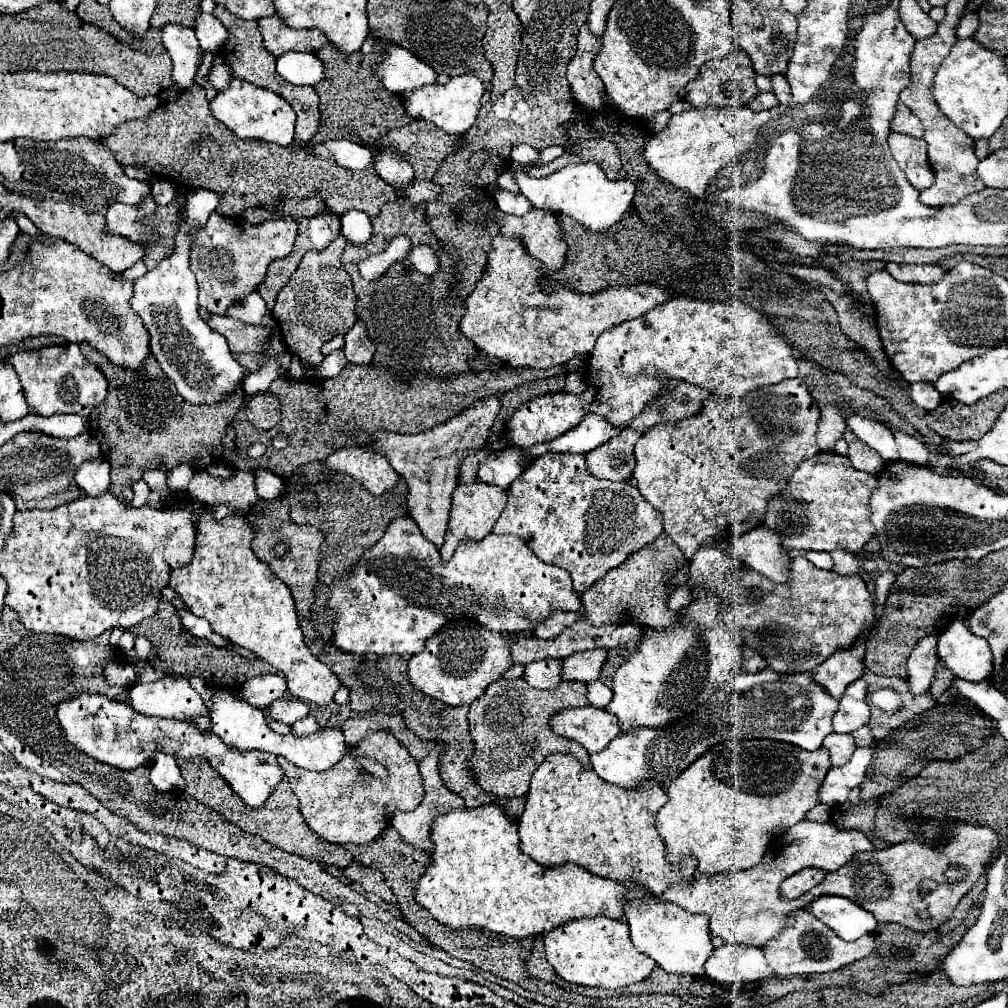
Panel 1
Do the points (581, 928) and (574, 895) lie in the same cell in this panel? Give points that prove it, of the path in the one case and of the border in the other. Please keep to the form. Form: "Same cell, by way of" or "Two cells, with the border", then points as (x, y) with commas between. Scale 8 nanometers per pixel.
Two cells, with the border (543, 936), (555, 928), (560, 928), (567, 922), (575, 921), (576, 919), (599, 916), (615, 919)

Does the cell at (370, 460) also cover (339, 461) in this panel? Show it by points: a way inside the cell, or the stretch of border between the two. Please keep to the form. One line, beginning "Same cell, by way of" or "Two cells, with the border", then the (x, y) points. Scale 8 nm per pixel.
Same cell, by way of (355, 463)

